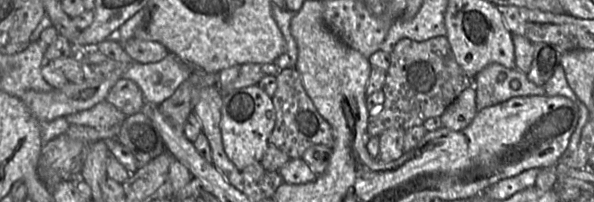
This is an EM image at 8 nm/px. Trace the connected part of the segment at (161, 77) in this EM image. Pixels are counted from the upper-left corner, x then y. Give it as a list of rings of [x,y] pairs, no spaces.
[[[169,54],[155,63],[132,62],[122,75],[134,81],[141,89],[147,103],[159,105],[170,98],[194,71],[194,67],[175,54]]]

